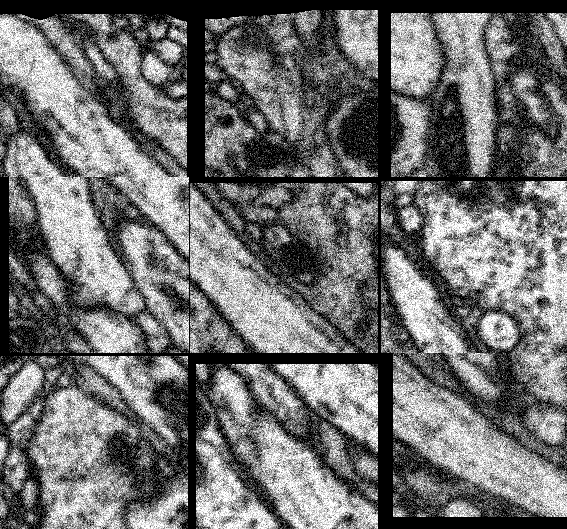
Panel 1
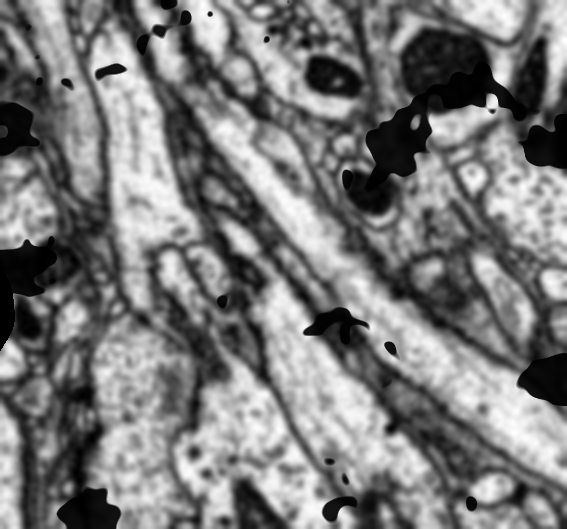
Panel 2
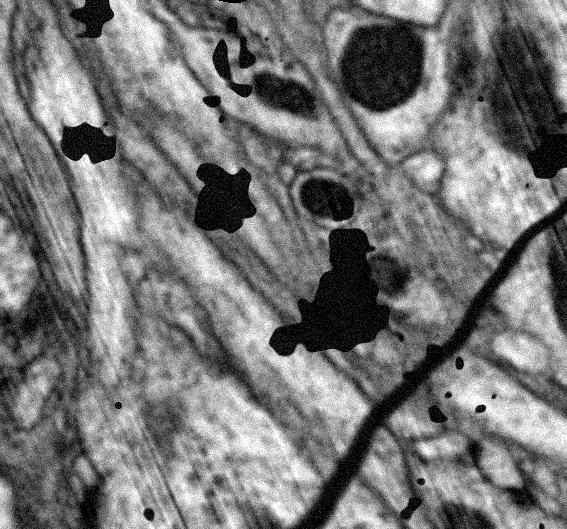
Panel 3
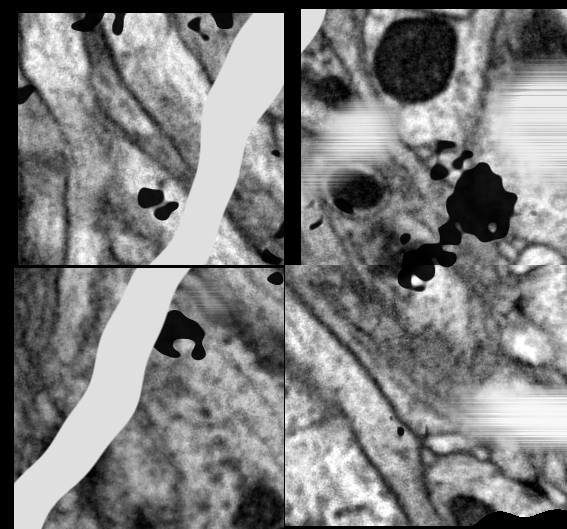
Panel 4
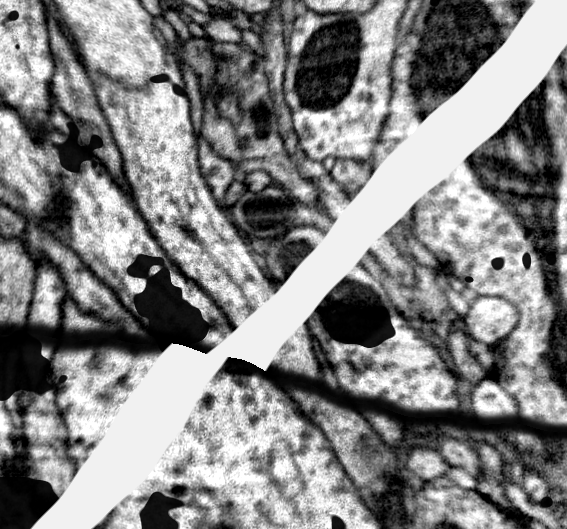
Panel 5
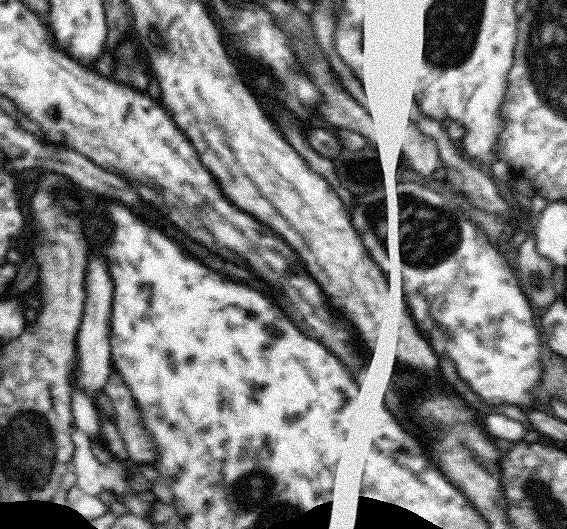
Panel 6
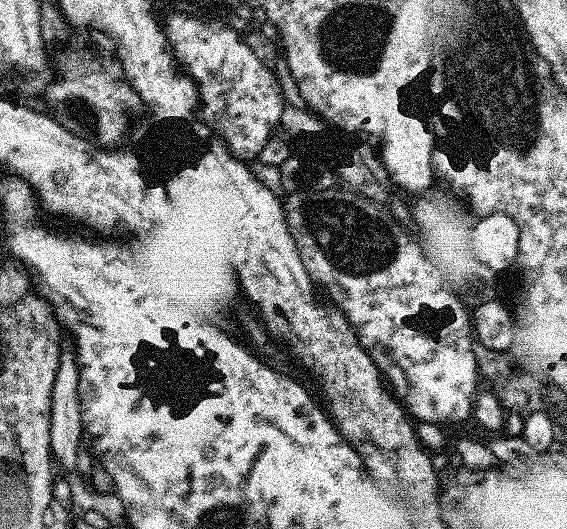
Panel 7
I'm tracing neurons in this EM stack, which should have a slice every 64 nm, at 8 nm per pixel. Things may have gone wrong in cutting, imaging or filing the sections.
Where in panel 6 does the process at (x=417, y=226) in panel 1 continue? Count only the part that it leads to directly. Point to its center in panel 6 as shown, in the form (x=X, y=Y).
(x=457, y=132)

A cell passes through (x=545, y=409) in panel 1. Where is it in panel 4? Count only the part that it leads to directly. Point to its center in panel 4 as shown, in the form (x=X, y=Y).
(x=531, y=345)

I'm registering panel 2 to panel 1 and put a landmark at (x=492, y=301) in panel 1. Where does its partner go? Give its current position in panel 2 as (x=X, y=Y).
(x=554, y=258)

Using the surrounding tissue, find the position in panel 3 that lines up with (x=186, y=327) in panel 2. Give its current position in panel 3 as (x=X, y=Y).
(x=168, y=366)

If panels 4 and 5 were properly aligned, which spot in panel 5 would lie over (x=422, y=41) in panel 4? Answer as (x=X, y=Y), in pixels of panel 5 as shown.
(x=333, y=46)

